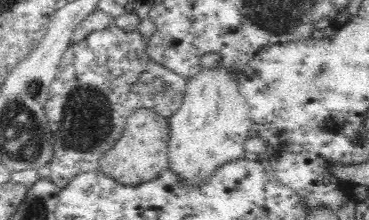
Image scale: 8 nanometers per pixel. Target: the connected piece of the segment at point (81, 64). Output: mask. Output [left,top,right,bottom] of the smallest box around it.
[44,23,189,188]

